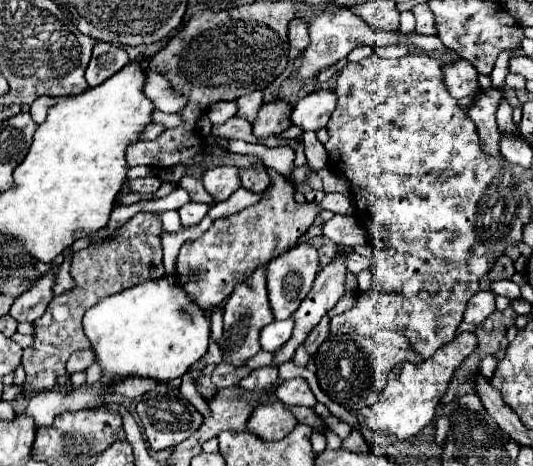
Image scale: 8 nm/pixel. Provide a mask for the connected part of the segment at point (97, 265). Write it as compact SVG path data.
M136 214L122 228L114 230L114 236L90 244L88 248L72 256L70 276L74 280L74 288L54 296L46 312L34 320L34 344L24 349L22 358L26 382L22 384L22 392L18 396L52 390L56 386L56 378L66 374L64 364L68 356L76 350L90 348L90 340L82 332L82 316L90 306L98 304L110 294L118 294L144 280L156 280L164 276L160 234L162 224L158 220L158 214Z

